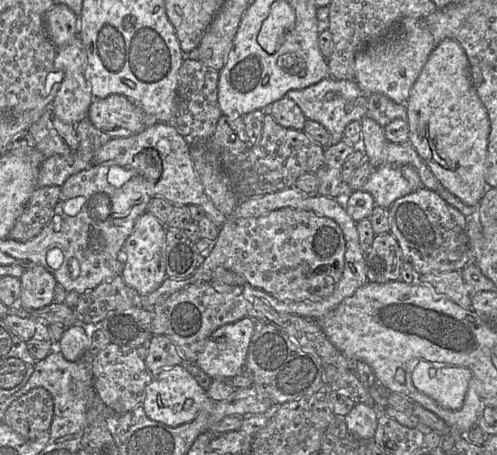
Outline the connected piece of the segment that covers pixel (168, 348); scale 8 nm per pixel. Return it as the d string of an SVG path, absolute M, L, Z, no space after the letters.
M164 335L151 336L144 361L152 379L156 378L162 369L184 363L176 346Z

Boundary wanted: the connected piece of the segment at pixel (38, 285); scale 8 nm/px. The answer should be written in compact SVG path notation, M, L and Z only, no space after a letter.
M35 265L23 271L18 305L24 309L40 309L53 302L57 281L43 266Z

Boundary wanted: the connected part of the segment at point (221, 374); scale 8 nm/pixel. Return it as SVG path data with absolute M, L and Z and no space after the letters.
M250 317L224 324L206 340L195 363L212 379L228 378L245 371L254 320Z

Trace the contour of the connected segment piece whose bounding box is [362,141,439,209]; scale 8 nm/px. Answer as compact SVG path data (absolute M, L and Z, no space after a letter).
M388 141L385 143L385 161L374 170L362 190L373 196L376 206L389 209L397 199L413 191L403 176L402 168L407 165L418 171L423 187L437 191L439 181L412 145Z

